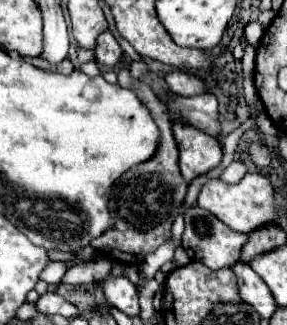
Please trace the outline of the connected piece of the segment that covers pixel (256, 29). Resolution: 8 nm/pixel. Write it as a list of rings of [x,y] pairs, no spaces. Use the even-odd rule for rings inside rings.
[[[257,20],[249,23],[244,31],[249,43],[254,47],[258,47],[260,40],[262,40],[262,36],[264,36],[265,27]]]

